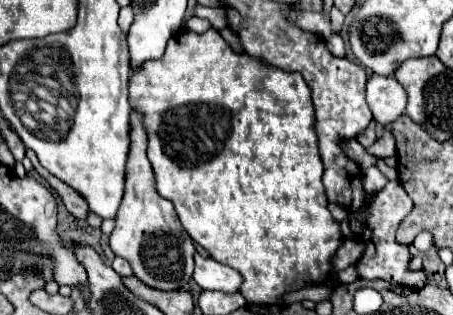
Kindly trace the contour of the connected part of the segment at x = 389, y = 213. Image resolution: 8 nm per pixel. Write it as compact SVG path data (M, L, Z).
M389 182L381 192L373 194L369 200L369 216L363 230L363 242L365 242L365 254L355 264L361 278L381 278L389 284L409 286L409 288L423 288L425 286L425 274L423 272L409 272L409 248L405 244L399 244L395 240L395 232L403 218L411 212L413 200L407 196L407 192L401 188L399 182Z

